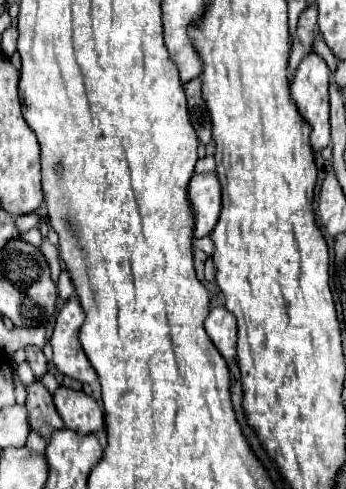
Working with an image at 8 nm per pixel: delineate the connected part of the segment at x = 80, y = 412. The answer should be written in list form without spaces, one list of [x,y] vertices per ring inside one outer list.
[[[60,387],[54,393],[54,403],[64,425],[80,435],[98,433],[104,427],[104,413],[100,405],[82,391]]]

